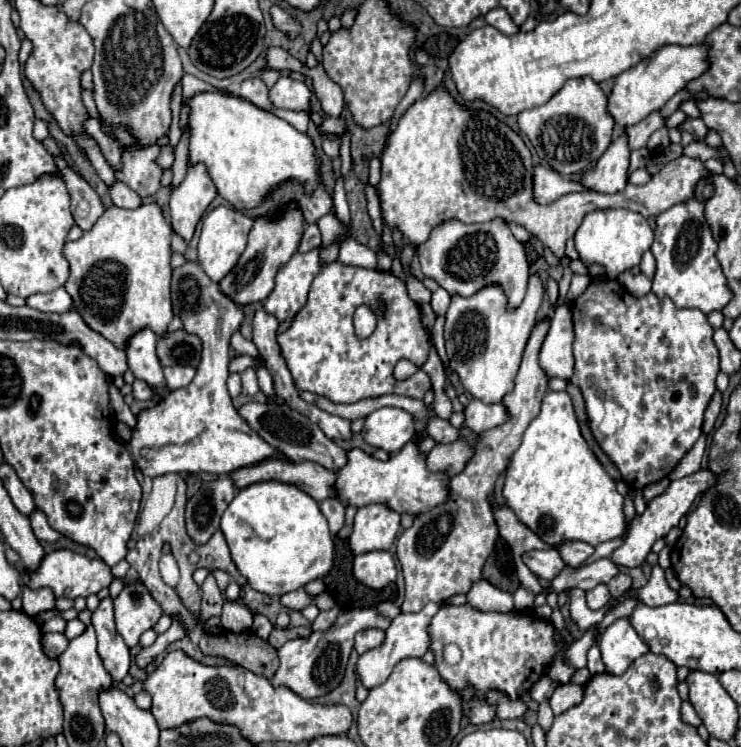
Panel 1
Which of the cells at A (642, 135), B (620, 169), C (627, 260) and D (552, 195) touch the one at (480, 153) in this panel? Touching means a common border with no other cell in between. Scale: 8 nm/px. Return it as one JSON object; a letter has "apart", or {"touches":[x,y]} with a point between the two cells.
{"A":"apart","B":{"touches":[606,193]},"C":{"touches":[609,208]},"D":{"touches":[548,203]}}

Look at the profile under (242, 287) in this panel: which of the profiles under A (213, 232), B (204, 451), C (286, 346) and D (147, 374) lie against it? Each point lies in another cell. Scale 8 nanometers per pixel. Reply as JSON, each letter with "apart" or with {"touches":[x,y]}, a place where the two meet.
{"A":{"touches":[240,255]},"B":{"touches":[228,296]},"C":"apart","D":"apart"}

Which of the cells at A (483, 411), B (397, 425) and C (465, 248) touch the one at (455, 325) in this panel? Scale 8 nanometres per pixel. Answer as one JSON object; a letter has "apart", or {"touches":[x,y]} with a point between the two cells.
{"A":{"touches":[485,402]},"B":"apart","C":{"touches":[502,288]}}

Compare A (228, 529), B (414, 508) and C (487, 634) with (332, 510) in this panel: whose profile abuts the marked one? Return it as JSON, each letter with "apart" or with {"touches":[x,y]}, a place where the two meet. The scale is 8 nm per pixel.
{"A":{"touches":[324,516]},"B":{"touches":[340,501]},"C":"apart"}

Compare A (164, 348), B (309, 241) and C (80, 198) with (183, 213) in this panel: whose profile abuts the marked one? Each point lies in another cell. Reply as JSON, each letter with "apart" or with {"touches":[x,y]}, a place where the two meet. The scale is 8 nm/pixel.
{"A":"apart","B":"apart","C":"apart"}

